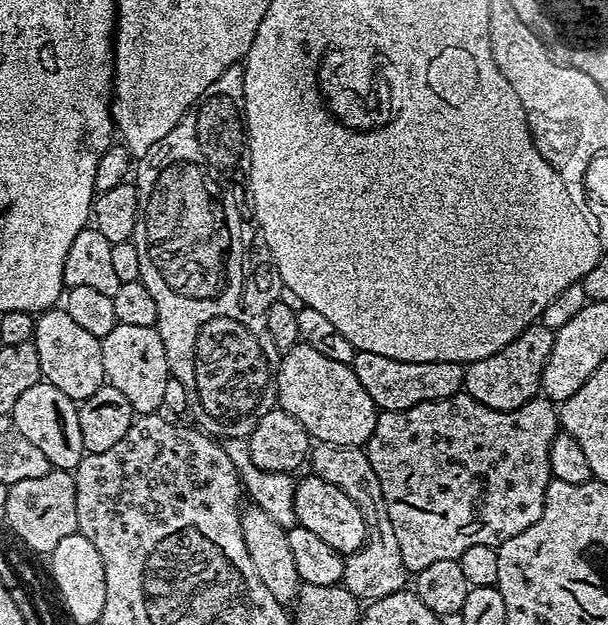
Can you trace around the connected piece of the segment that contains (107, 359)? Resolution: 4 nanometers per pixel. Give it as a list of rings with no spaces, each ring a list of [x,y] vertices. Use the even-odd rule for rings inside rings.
[[[133,324],[114,326],[102,339],[102,355],[106,382],[128,399],[128,404],[132,404],[135,415],[161,411],[164,384],[168,384],[172,375],[168,356],[164,352],[164,340],[160,340],[155,327],[135,328]]]

